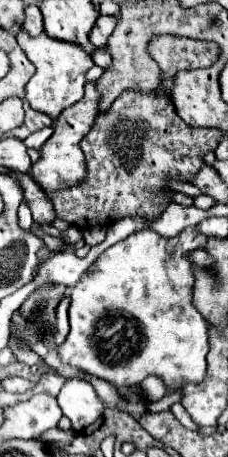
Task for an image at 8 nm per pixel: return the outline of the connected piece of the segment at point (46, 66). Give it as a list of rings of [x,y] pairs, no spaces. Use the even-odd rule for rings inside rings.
[[[20,31],[16,39],[18,39],[20,47],[24,49],[26,57],[36,67],[36,73],[26,87],[26,99],[32,109],[42,111],[42,113],[50,115],[52,119],[56,119],[66,107],[78,103],[84,97],[84,83],[86,83],[84,75],[94,65],[92,57],[82,47],[70,45],[70,43],[64,43],[58,39],[54,41],[46,33],[40,33],[38,37],[30,37],[26,31]]]

